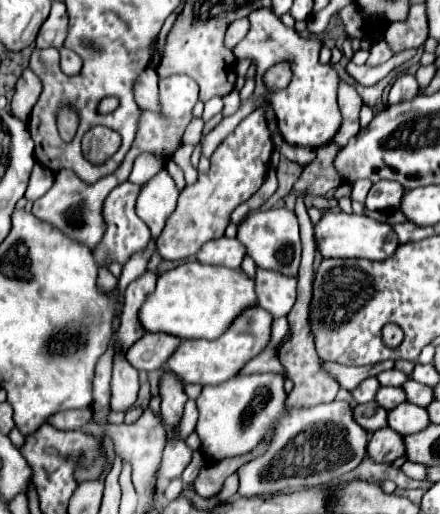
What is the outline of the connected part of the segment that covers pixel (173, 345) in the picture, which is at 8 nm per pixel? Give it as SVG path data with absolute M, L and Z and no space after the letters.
M146 333L140 341L136 341L128 351L126 359L134 369L160 369L166 365L166 361L172 357L172 353L178 349L180 339L168 333Z

